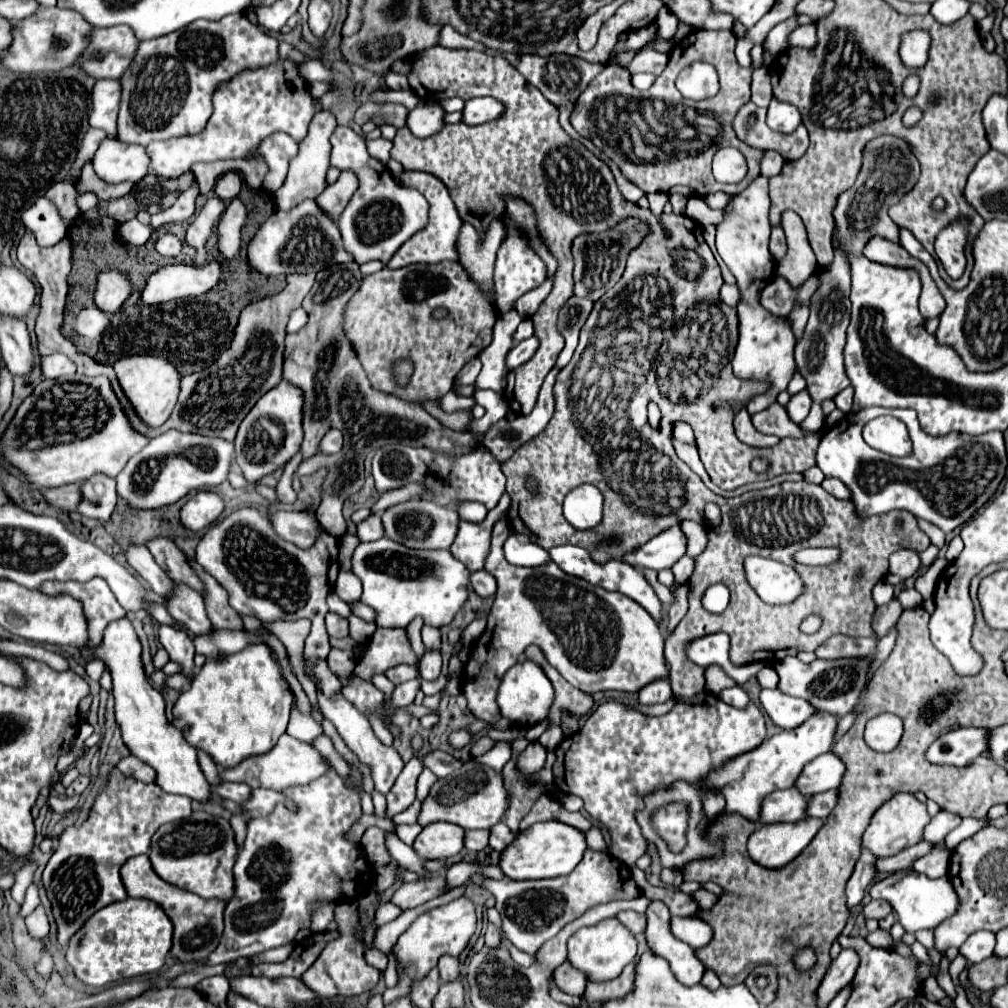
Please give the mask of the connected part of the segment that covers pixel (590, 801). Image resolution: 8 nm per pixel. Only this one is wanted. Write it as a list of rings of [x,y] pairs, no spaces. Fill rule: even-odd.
[[[702,691],[692,697],[672,695],[672,701],[674,701],[672,709],[660,717],[644,715],[616,701],[606,701],[596,707],[596,711],[588,717],[588,721],[578,733],[564,739],[556,749],[558,759],[554,765],[554,773],[562,773],[566,791],[578,795],[584,801],[584,809],[588,811],[588,815],[608,829],[610,833],[608,851],[626,865],[634,865],[648,849],[648,841],[644,839],[634,817],[636,811],[644,809],[646,795],[658,789],[668,789],[678,779],[702,787],[702,781],[708,777],[710,771],[716,771],[718,767],[722,767],[722,763],[746,751],[752,751],[766,739],[764,715],[752,703],[746,707],[746,711],[736,709],[732,705],[726,705],[722,699],[714,697],[708,691]]]

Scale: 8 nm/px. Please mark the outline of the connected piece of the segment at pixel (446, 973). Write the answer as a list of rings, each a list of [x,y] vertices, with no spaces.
[[[444,955],[440,961],[438,961],[438,969],[440,969],[440,979],[446,983],[446,981],[454,981],[458,979],[460,975],[460,963],[456,957],[450,957],[450,955]]]

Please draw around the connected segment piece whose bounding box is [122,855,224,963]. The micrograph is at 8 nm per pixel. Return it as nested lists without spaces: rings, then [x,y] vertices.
[[[138,855],[128,859],[122,865],[122,881],[130,897],[142,897],[156,901],[164,913],[170,917],[174,923],[174,939],[172,939],[172,957],[182,963],[202,963],[208,959],[208,955],[218,947],[224,923],[222,923],[222,911],[224,911],[224,901],[220,899],[200,899],[198,895],[190,895],[190,891],[184,891],[180,887],[174,887],[160,879],[152,865],[148,855]]]

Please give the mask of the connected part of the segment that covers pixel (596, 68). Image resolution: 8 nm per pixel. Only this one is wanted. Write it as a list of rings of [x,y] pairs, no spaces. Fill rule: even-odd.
[[[520,55],[520,63],[518,63],[518,71],[550,101],[558,107],[558,121],[560,121],[560,127],[576,141],[584,143],[590,151],[594,149],[594,145],[588,141],[588,139],[582,139],[574,127],[570,125],[568,117],[574,109],[574,103],[578,99],[578,95],[588,87],[590,79],[594,79],[604,67],[602,65],[596,65],[596,63],[588,63],[580,57],[570,57],[570,55],[550,55],[550,57],[538,57],[538,55]]]

